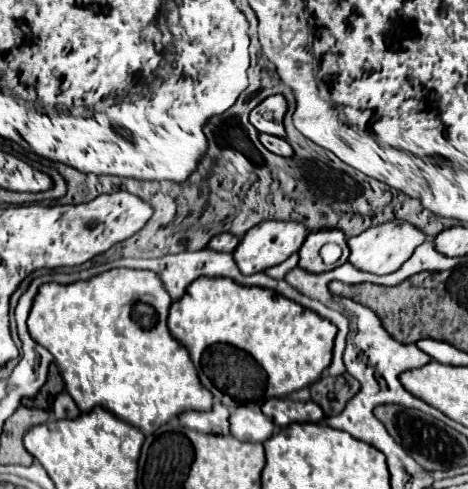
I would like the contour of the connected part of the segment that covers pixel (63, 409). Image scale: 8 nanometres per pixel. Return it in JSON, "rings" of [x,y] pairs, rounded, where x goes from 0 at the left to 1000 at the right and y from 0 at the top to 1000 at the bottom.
{"rings":[[[132,800],[120,812],[120,820],[115,820],[115,849],[120,849],[120,857],[158,857],[158,853],[171,849],[167,828],[158,824],[158,816],[141,800]]]}

